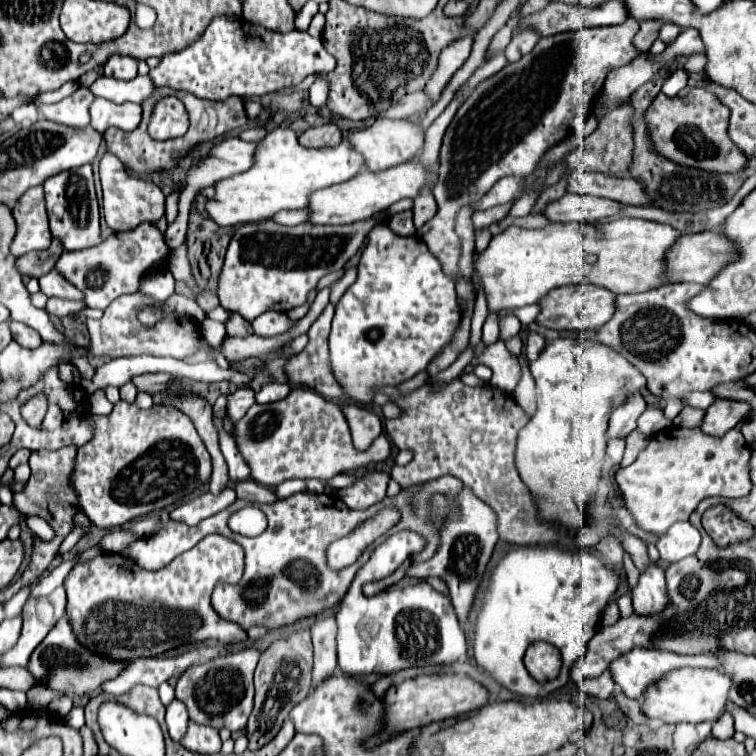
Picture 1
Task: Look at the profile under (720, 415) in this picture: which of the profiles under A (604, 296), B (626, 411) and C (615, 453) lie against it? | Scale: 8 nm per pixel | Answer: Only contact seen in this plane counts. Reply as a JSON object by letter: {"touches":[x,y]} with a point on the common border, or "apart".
{"A":"apart","B":"apart","C":"apart"}

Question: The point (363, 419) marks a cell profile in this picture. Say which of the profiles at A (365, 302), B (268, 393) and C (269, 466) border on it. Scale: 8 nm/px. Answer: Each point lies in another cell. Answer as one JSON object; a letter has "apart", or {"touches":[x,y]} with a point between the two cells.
{"A":{"touches":[359,403]},"B":"apart","C":{"touches":[351,434]}}

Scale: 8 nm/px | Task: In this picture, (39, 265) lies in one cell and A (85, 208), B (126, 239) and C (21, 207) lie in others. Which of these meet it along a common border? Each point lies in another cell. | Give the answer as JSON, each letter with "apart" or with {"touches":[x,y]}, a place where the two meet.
{"A":{"touches":[60,241]},"B":{"touches":[58,259]},"C":{"touches":[37,250]}}

